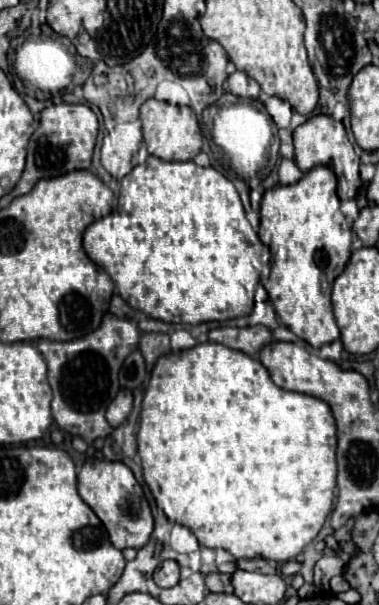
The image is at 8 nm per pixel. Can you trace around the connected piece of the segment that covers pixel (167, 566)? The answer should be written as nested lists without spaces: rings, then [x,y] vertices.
[[[164,560],[154,572],[154,580],[160,588],[172,588],[180,580],[180,566],[174,560]]]

